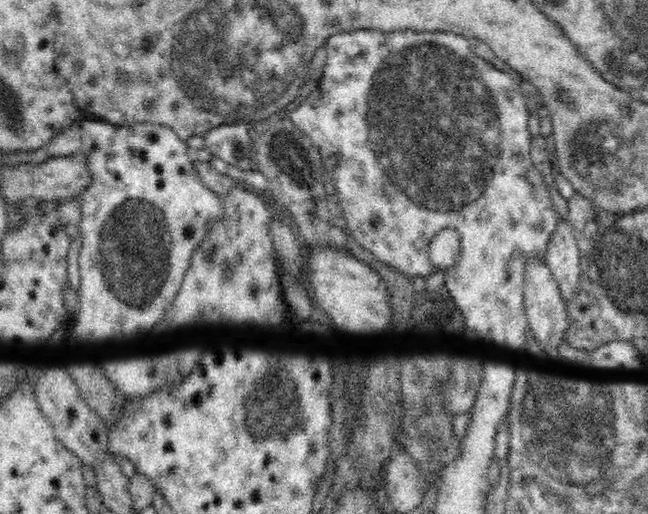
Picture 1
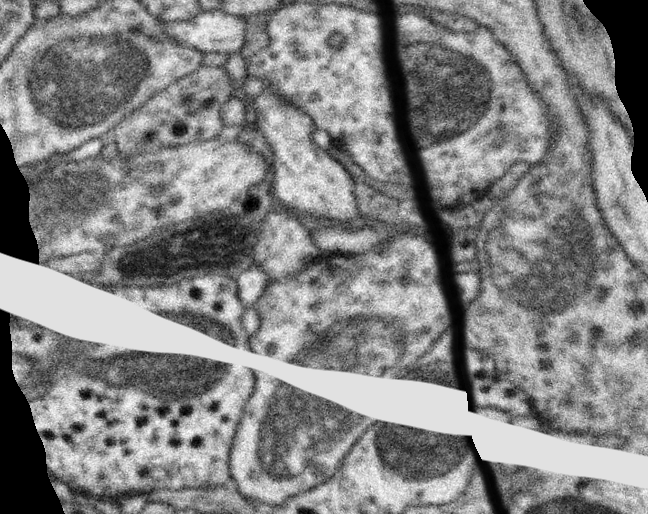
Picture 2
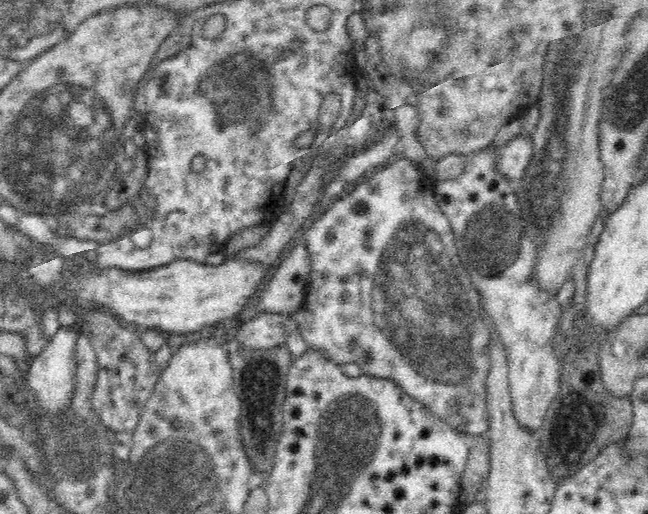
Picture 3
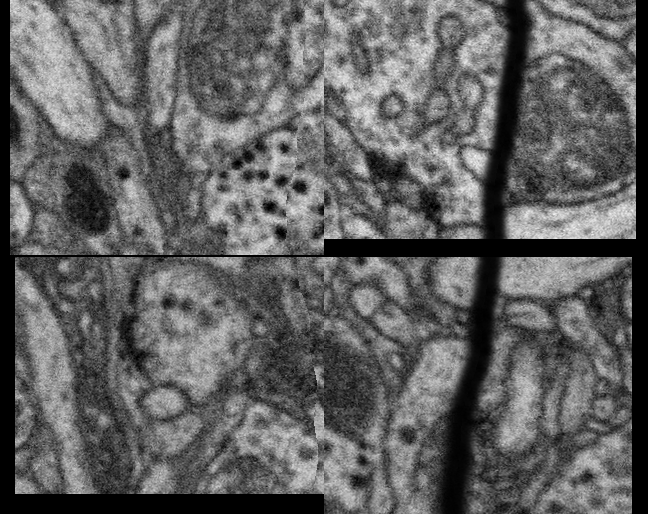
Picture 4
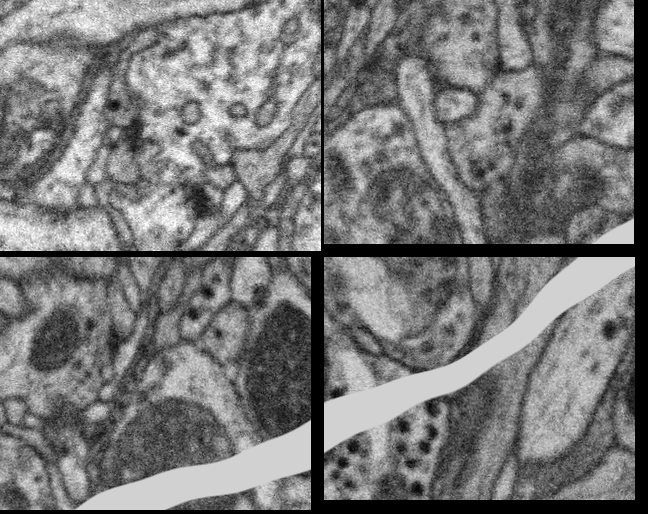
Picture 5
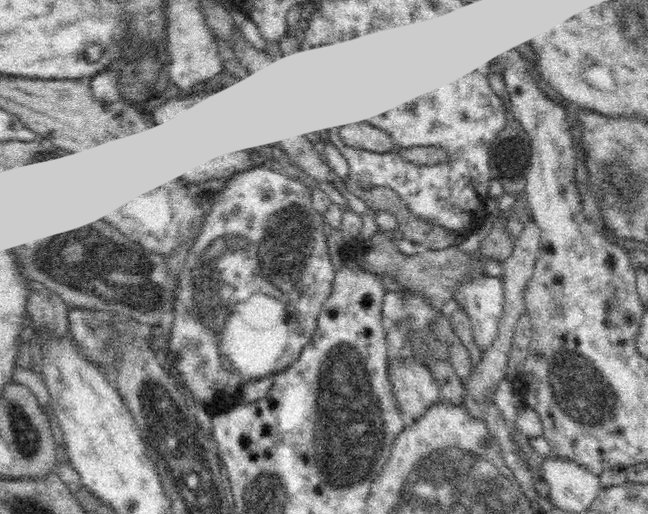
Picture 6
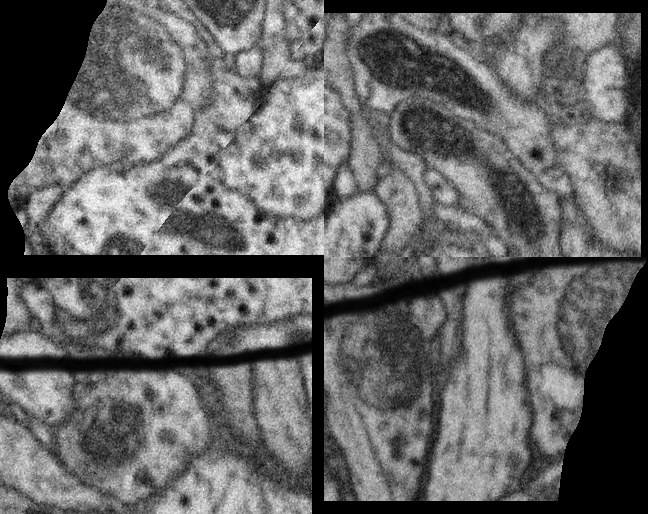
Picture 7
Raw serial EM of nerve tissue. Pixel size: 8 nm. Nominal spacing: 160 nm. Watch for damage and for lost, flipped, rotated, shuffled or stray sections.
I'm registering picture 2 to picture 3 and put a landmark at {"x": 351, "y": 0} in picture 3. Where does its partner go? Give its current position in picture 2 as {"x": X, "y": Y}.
{"x": 552, "y": 164}

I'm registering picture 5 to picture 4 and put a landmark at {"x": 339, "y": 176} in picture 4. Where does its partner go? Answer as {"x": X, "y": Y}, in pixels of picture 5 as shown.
{"x": 298, "y": 177}

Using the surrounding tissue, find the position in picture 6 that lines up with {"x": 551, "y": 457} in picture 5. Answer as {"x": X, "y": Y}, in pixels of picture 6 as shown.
{"x": 110, "y": 480}

